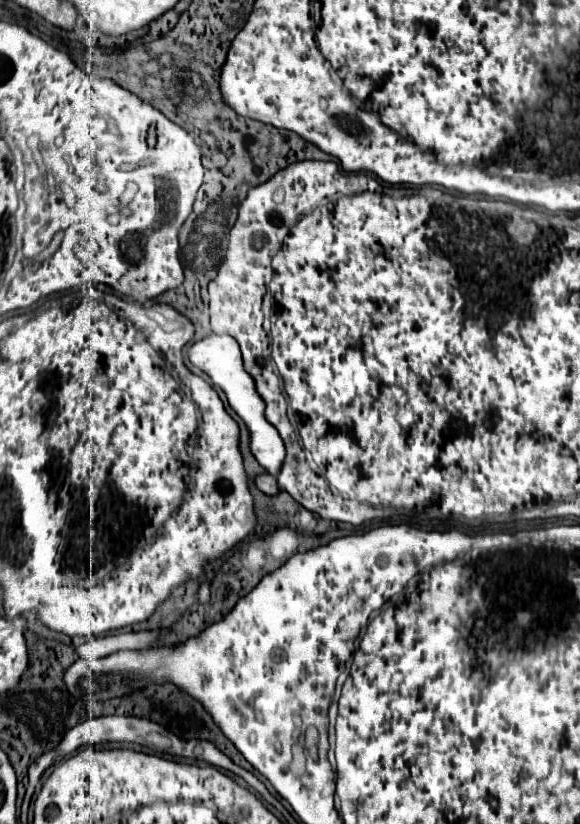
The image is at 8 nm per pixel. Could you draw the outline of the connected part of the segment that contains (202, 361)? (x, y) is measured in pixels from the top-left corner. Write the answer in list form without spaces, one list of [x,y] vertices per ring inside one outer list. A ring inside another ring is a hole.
[[[211,334],[199,342],[195,342],[191,348],[189,348],[189,360],[191,364],[203,372],[215,386],[219,386],[227,400],[229,400],[229,406],[235,410],[235,414],[243,420],[245,428],[249,430],[249,436],[251,436],[251,442],[249,442],[249,450],[251,454],[255,456],[255,460],[271,474],[275,476],[281,468],[281,462],[285,458],[285,446],[283,446],[283,440],[279,436],[279,432],[265,420],[265,414],[263,414],[263,400],[259,398],[257,390],[255,390],[255,382],[253,378],[243,370],[243,360],[241,360],[241,352],[239,352],[239,344],[235,344],[235,340],[231,336],[217,336],[217,334]]]

